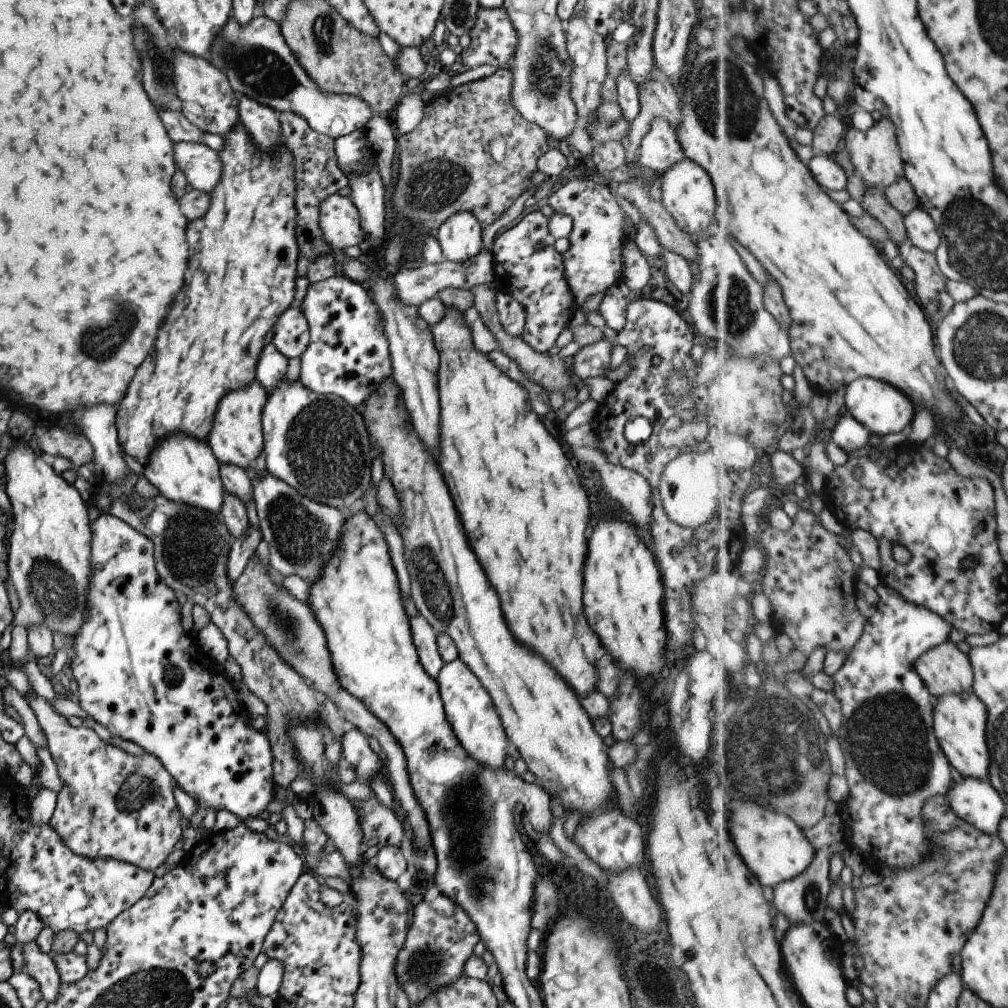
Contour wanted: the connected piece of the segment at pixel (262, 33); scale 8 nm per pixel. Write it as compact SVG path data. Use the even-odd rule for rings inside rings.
M257 13L246 26L240 26L238 20L231 15L226 26L214 38L208 52L210 64L226 75L234 92L240 92L278 114L298 114L318 134L337 139L354 130L364 130L364 124L375 114L360 98L322 92L298 64L282 36L281 26L262 14Z

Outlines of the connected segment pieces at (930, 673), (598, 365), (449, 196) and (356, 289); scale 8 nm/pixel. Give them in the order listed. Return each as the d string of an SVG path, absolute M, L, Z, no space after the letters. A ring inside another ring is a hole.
M952 641L926 652L917 667L936 699L946 694L975 692L973 660Z
M605 338L600 342L582 346L578 352L572 356L573 362L570 367L573 376L580 382L586 378L604 377L606 370L611 368L612 343Z
M497 69L492 76L477 80L474 82L460 85L446 90L444 94L439 94L435 98L428 101L423 108L423 117L418 126L408 132L408 134L401 134L397 139L397 152L395 159L396 177L394 178L394 188L392 191L392 206L398 217L406 218L408 222L414 227L424 228L424 230L438 230L442 226L442 222L446 218L450 218L452 214L462 212L462 210L470 210L480 222L482 229L488 228L490 224L496 222L512 204L527 188L532 184L534 174L539 171L537 168L537 160L548 150L547 134L540 126L528 122L522 118L522 114L516 110L512 102L512 72L511 69Z
M342 274L310 284L300 304L302 314L309 324L310 344L300 358L299 380L312 390L314 396L336 396L353 407L364 404L380 384L392 375L388 340L383 329L383 316L361 282L354 282Z

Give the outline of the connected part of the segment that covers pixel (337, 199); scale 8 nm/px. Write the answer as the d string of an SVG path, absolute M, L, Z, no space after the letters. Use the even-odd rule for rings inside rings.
M338 192L330 194L320 204L318 226L322 230L322 238L332 251L365 245L366 236L360 226L360 213L356 205L350 197Z

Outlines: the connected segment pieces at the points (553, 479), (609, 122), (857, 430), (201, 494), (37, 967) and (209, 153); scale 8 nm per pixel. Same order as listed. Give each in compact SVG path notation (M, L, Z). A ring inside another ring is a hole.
M446 308L446 316L442 318L442 322L438 322L436 326L430 326L434 344L442 364L439 366L440 378L438 378L438 390L440 390L440 408L442 408L442 452L438 458L440 470L446 478L450 496L454 498L454 506L458 510L460 522L464 526L466 538L470 542L470 548L474 550L482 570L486 572L490 584L494 586L494 590L498 590L500 596L500 606L504 612L504 618L510 626L510 632L514 634L514 638L518 638L518 642L522 642L524 646L530 646L530 650L534 650L536 654L540 654L562 678L566 678L566 684L580 696L588 696L590 692L596 690L596 646L600 646L596 634L592 628L588 628L588 620L584 614L584 604L582 604L582 566L584 566L584 558L586 558L586 526L588 526L588 498L586 498L586 487L578 480L570 460L566 458L566 454L562 452L560 444L548 434L548 430L542 424L542 421L532 410L529 401L529 394L512 378L508 377L498 368L488 357L488 353L484 354L476 350L474 342L472 342L472 332L466 325L464 313L456 308Z
M602 99L600 106L596 108L598 112L594 114L596 124L590 128L590 137L594 143L602 144L606 140L624 140L630 130L630 122L622 116L622 110L618 102L608 102Z
M847 411L839 418L832 433L835 441L848 454L854 450L862 450L870 444L873 432L858 420L854 414Z
M182 432L170 434L154 448L150 462L144 467L143 476L156 486L167 500L184 502L202 508L214 516L220 516L225 488L220 478L220 462L207 441Z
M36 941L28 942L23 946L24 964L22 972L33 976L39 982L40 992L47 1002L54 1002L60 990L60 974L54 966L49 954L44 954Z
M178 142L174 145L175 168L182 170L188 186L210 193L222 178L222 160L217 152L198 142Z

